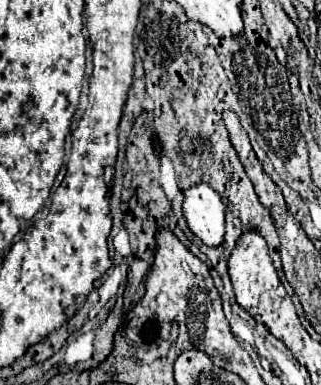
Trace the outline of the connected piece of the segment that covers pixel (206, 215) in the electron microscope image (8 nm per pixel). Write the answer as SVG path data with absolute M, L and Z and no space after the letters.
M195 185L185 191L183 213L187 227L205 245L217 247L225 239L225 205L209 185Z

